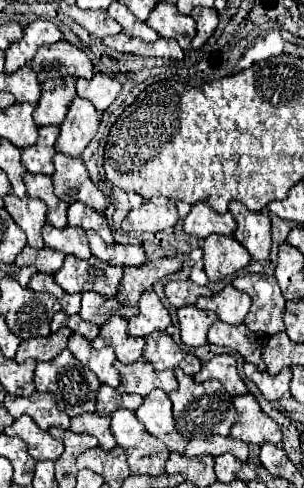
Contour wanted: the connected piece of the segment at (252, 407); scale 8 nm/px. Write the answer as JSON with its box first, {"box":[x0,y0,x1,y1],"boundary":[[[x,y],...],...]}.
{"box":[229,394,283,444],"boundary":[[[251,394],[233,398],[233,404],[237,408],[237,420],[229,432],[231,438],[253,444],[261,444],[261,442],[281,444],[283,434],[279,424],[261,412],[257,400]]]}

